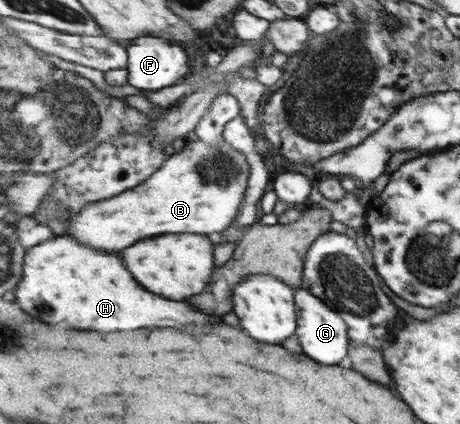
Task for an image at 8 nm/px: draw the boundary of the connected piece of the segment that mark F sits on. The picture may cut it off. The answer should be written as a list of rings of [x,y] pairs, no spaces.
[[[142,36],[133,39],[127,47],[129,85],[141,91],[157,91],[175,85],[189,72],[186,48],[165,37]]]

